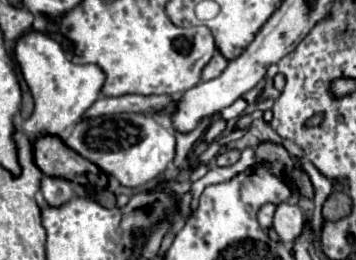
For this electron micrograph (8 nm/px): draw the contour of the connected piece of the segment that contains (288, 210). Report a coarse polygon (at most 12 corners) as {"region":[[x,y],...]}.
{"region":[[280,203],[274,229],[284,243],[292,243],[304,225],[296,203]]}

